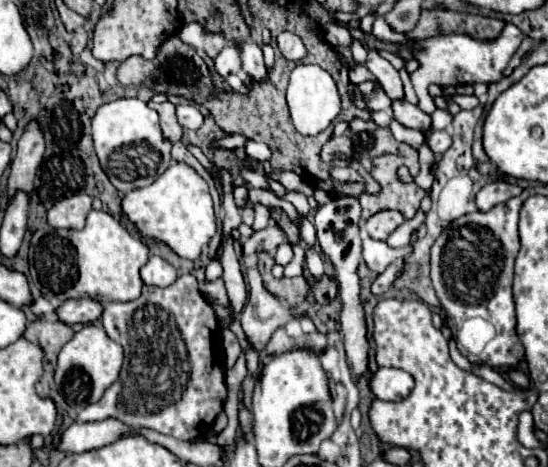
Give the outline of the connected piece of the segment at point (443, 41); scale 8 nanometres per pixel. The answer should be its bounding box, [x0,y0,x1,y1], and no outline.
[412,23,524,111]

